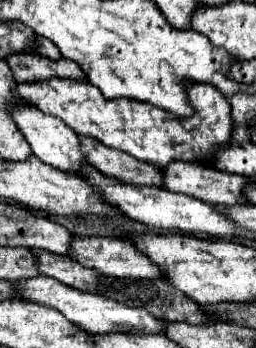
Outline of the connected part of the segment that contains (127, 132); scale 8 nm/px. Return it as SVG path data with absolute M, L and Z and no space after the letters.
M46 79L34 83L20 83L18 95L24 97L30 105L40 107L40 111L60 117L74 133L90 135L100 143L120 149L140 161L164 167L170 161L200 161L208 163L218 147L228 145L232 133L230 103L214 85L185 82L189 103L194 108L192 117L178 119L172 113L154 109L142 101L128 98L104 99L94 85L88 81L70 81L70 79Z

